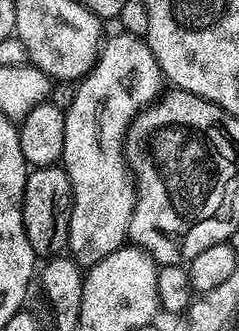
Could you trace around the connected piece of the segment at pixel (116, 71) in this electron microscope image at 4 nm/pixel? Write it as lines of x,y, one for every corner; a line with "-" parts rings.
119,34
103,40
96,63
79,80
73,103
64,113
66,141
62,166
72,186
67,250
85,269
102,261
102,257
110,257
129,238
138,186
126,154
128,131
137,115
152,107
166,87
147,42
138,35

